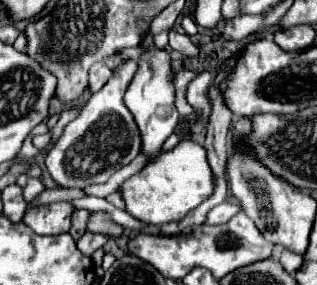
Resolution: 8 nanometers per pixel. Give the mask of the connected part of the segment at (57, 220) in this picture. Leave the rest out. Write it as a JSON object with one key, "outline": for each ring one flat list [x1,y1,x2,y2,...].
{"outline":[[55,202,41,206,27,206,23,222,37,234,63,234,71,228,71,214,75,206,71,202]]}

